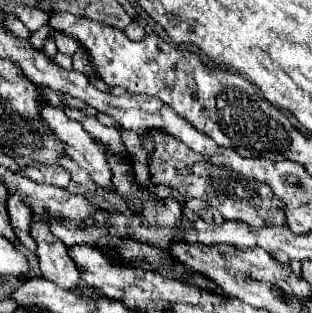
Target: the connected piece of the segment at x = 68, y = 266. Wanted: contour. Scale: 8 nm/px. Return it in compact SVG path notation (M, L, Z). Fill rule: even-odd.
M42 222L32 224L32 236L38 242L36 254L38 254L42 276L60 288L66 288L66 290L76 288L80 284L80 276L74 260L70 260L68 256L68 246L62 244L60 240L58 244L54 244L56 238Z

